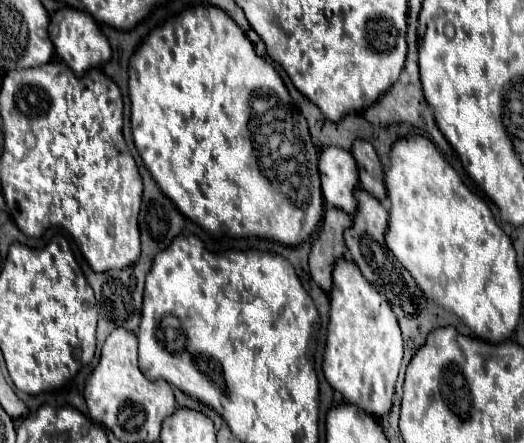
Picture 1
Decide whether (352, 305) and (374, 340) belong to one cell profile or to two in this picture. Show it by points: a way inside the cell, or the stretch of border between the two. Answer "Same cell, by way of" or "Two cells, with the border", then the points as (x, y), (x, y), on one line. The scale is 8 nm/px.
Same cell, by way of (362, 323)

